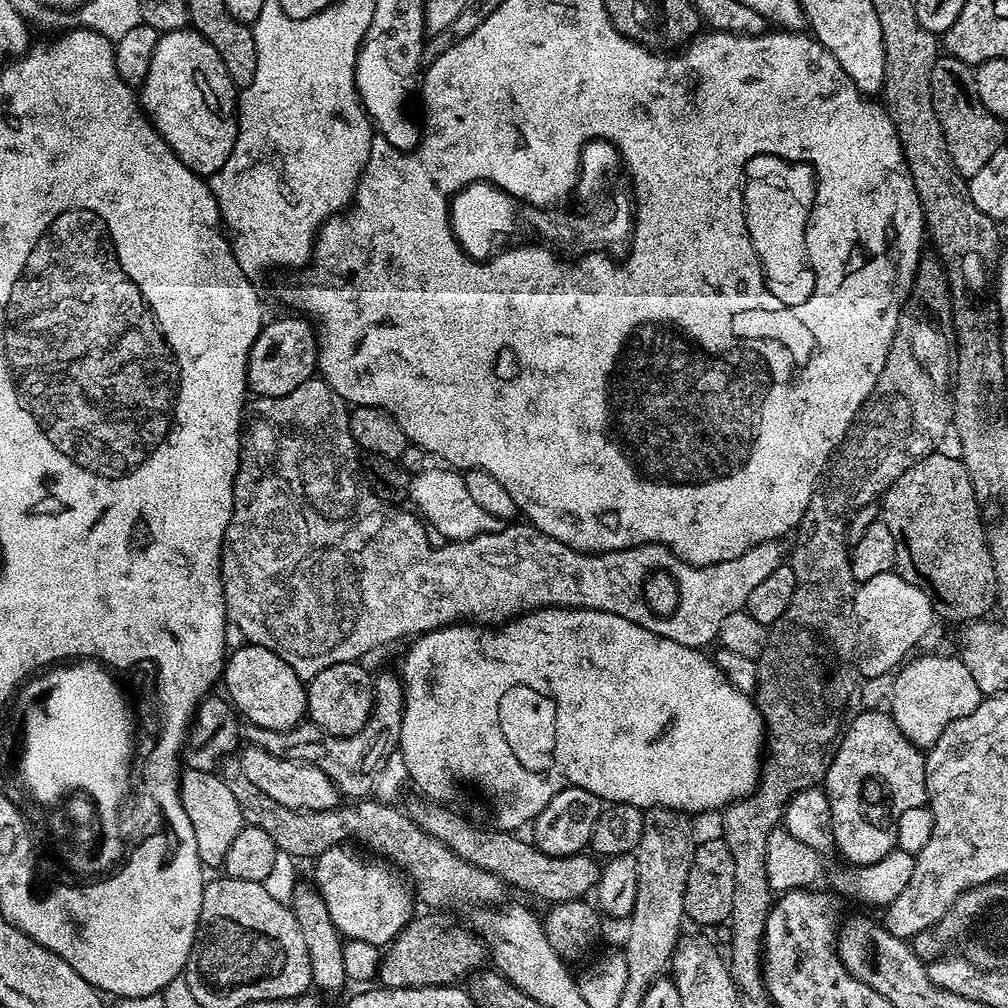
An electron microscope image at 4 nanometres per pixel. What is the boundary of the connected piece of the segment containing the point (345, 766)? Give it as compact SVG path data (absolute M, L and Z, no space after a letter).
M384 672L381 676L377 675L375 677L372 713L366 722L366 726L362 726L362 730L358 730L358 734L333 738L316 724L301 722L295 728L285 732L282 730L266 730L257 724L248 724L243 729L242 736L251 747L266 750L270 754L274 754L276 758L286 758L290 762L302 762L322 770L322 774L326 774L326 778L330 778L330 782L334 782L334 786L340 791L341 797L368 798L375 793L376 783L378 782L379 775L382 774L382 770L386 767L387 760L399 749L403 718L404 684L401 682L399 675L392 673L391 676L390 673Z

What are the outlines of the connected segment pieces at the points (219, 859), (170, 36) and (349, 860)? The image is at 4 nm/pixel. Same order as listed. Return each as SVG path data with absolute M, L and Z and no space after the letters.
M185 767L180 774L180 801L182 810L186 810L186 818L190 818L190 826L194 826L194 842L198 842L201 865L208 870L219 869L234 838L238 838L240 831L246 827L230 786L226 786L223 775L216 772Z
M191 27L173 32L165 32L160 37L158 46L154 46L154 54L150 58L150 68L144 75L144 83L138 89L138 99L148 123L174 150L174 154L190 170L198 175L211 178L215 172L222 170L222 162L230 158L230 150L234 150L236 141L236 102L237 85L232 83L230 74L226 74L226 66L222 66L222 58L218 58L218 50L206 42L201 32Z
M341 846L315 857L316 869L311 879L316 891L326 902L326 910L330 910L330 918L334 918L334 926L340 931L341 937L388 946L414 916L413 893L387 863L375 859L360 860L355 850L352 846Z

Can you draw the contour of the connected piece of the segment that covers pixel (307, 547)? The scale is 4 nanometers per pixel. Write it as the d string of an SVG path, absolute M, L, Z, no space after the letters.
M313 378L302 382L298 390L290 390L290 394L282 394L282 398L266 398L265 396L253 399L250 411L246 416L246 423L242 428L242 443L240 446L240 469L234 482L234 506L228 529L224 535L224 545L220 551L220 577L224 591L224 611L227 623L238 626L242 630L245 641L258 646L266 646L298 678L310 681L314 674L322 674L335 664L342 662L360 662L367 652L380 648L383 644L392 644L403 636L415 638L436 628L447 628L450 624L461 622L475 622L481 626L499 626L525 612L535 612L538 608L589 608L602 610L610 614L618 614L662 638L670 638L670 642L678 642L682 646L703 649L717 639L720 635L722 622L730 614L744 608L746 598L750 593L769 576L772 571L778 570L780 564L785 563L786 552L779 547L777 541L767 540L750 550L746 554L738 554L738 558L730 558L726 562L711 564L705 568L694 566L673 554L666 544L643 544L637 548L623 548L613 552L579 552L577 548L566 546L558 542L558 538L548 536L542 530L527 522L512 522L494 532L487 532L469 540L454 540L441 543L441 548L435 548L428 537L429 529L425 521L415 511L400 512L399 507L385 504L374 494L368 481L365 461L362 459L362 450L350 432L349 405L323 378Z

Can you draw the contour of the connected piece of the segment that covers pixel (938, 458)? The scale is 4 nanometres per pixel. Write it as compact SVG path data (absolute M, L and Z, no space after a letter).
M937 450L923 456L902 478L898 478L882 497L882 519L894 534L896 568L901 576L918 586L932 600L932 611L944 620L971 622L989 615L996 608L996 579L992 549L988 547L986 520L980 517L981 501L976 495L963 459Z

